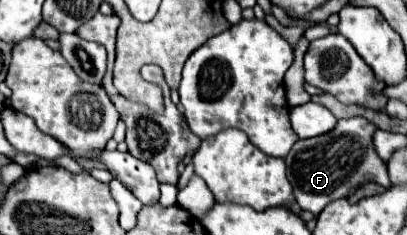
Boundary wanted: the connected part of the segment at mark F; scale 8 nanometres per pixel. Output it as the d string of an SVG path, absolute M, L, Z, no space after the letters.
M366 117L338 119L332 131L310 139L298 139L294 143L294 149L286 157L286 167L296 201L304 211L318 215L330 201L346 197L354 185L362 185L366 181L390 185L386 163L378 157L374 149L372 135L376 129L378 127L366 121Z

